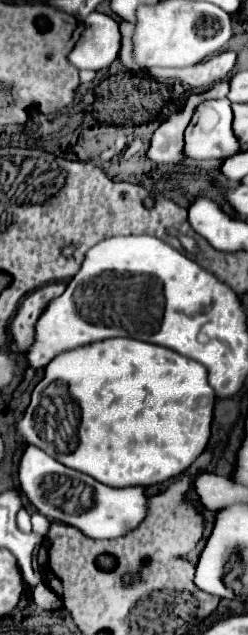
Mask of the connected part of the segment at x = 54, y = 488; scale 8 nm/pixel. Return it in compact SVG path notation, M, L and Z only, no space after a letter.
M27 446L19 462L19 486L39 514L49 520L71 524L89 538L117 538L133 530L147 512L147 498L141 486L109 488L91 476L59 464L37 446Z

